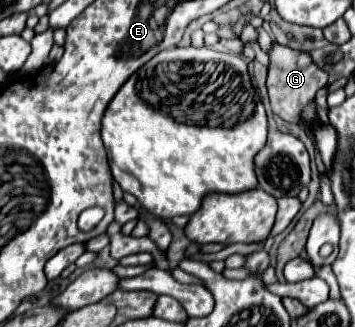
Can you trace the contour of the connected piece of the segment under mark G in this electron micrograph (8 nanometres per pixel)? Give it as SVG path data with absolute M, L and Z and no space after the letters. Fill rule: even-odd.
M274 44L270 52L270 70L268 70L268 96L270 96L270 106L276 116L280 116L284 122L300 124L310 132L310 126L302 120L302 110L308 106L308 102L314 100L314 94L328 84L328 74L318 68L308 52L302 50L292 50L288 46Z

